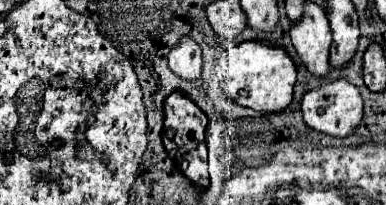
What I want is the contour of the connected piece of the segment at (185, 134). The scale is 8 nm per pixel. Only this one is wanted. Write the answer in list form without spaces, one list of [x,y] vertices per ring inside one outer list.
[[[174,90],[166,102],[164,102],[164,148],[170,154],[170,158],[178,164],[184,176],[188,176],[198,186],[208,186],[208,164],[206,164],[206,126],[208,118],[206,114],[180,90]]]

